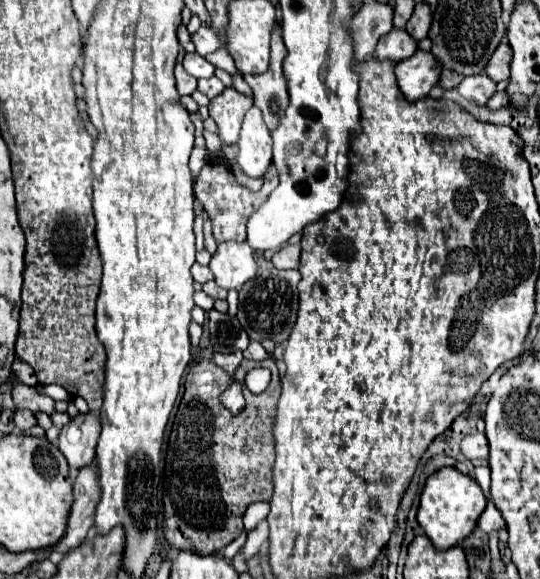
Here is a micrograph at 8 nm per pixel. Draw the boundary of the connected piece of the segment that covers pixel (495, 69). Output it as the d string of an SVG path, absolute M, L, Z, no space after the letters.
M504 40L500 42L500 46L496 48L496 52L492 54L488 66L486 66L486 74L494 80L494 82L500 82L500 80L506 80L510 78L510 62L512 62L512 48L510 44Z

